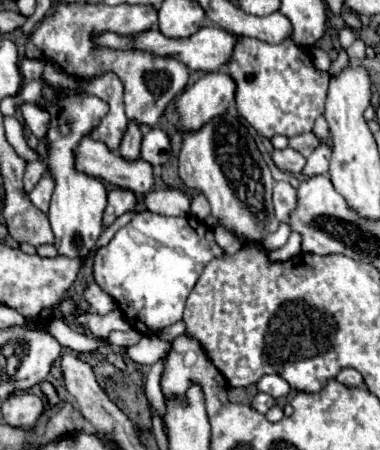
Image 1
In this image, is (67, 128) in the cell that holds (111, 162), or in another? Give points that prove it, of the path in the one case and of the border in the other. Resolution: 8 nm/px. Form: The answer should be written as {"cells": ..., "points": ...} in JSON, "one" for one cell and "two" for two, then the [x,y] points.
{"cells":"two","points":[[89,136],[84,136],[73,149],[74,164],[78,172],[103,181]]}

